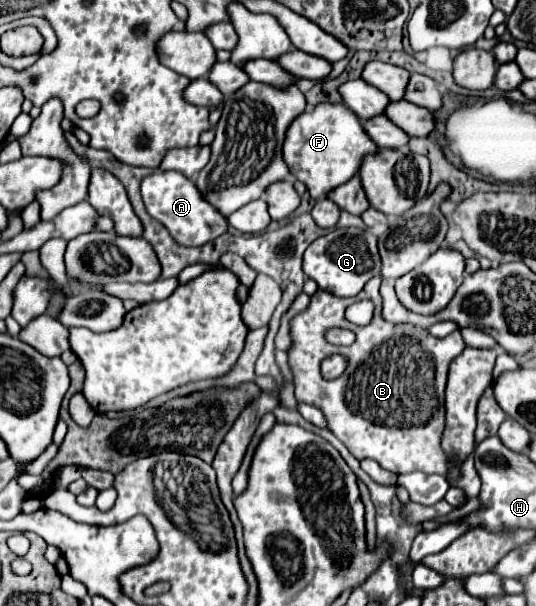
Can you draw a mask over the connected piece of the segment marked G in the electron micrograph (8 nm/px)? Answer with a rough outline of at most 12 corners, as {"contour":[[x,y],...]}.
{"contour":[[332,229],[304,253],[306,277],[354,297],[380,273],[368,229]]}

